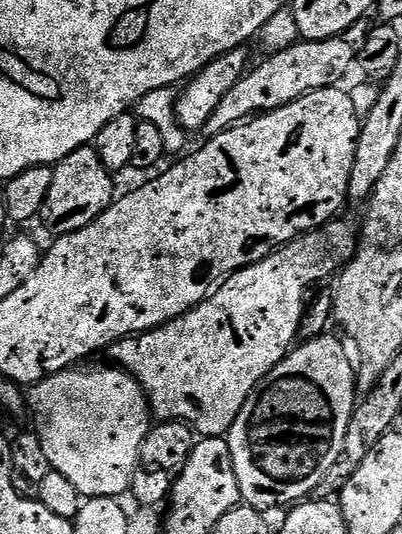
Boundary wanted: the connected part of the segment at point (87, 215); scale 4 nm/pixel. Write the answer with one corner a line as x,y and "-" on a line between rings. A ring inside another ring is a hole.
82,147
71,151
71,155
58,161
52,166
52,170
51,191
47,191
47,199
45,206
41,209
40,220
45,221
46,227
53,232
53,235
74,233
87,227
95,219
99,219
99,215
103,215
103,211
107,211
110,205
114,204
113,181
115,177
97,154
96,148

